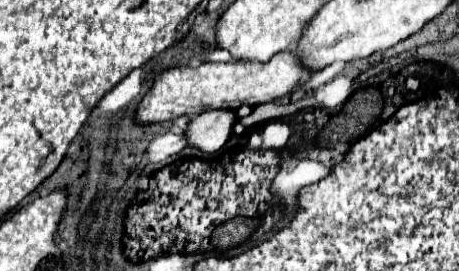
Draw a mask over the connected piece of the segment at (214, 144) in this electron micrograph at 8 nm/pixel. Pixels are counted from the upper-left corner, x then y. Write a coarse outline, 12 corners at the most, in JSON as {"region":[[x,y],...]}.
{"region":[[210,110],[194,116],[186,144],[218,152],[232,134],[236,114]]}

